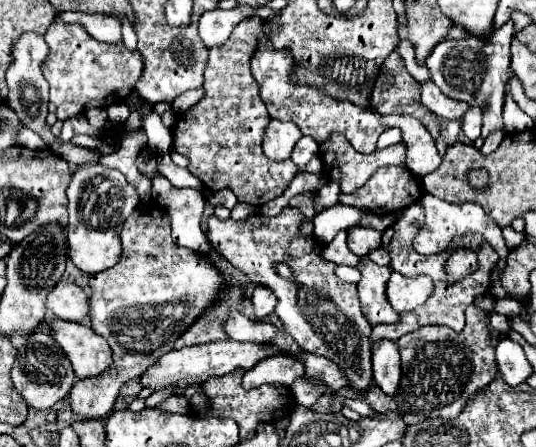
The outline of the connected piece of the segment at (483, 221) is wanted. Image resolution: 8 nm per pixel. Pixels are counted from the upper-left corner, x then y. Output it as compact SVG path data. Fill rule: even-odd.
M424 195L422 197L422 205L424 205L424 211L426 211L426 223L424 227L420 229L420 233L416 235L414 239L414 249L422 255L434 255L434 253L442 253L448 249L448 245L452 243L454 237L462 237L466 233L480 233L482 237L486 237L486 241L490 241L492 249L500 255L500 259L506 259L508 257L508 247L506 247L506 241L502 237L502 229L490 219L486 217L484 209L480 205L474 205L474 203L460 203L460 205L452 205L452 203L446 203L434 195Z

